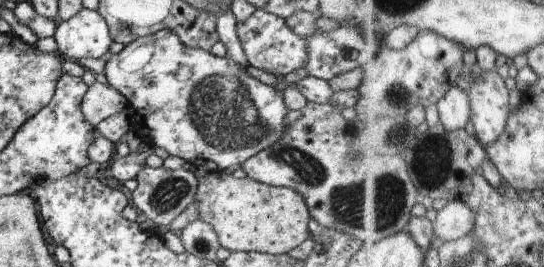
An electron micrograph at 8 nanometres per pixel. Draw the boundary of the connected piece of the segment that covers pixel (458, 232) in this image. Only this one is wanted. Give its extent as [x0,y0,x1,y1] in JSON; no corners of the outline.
[435,200,477,242]

